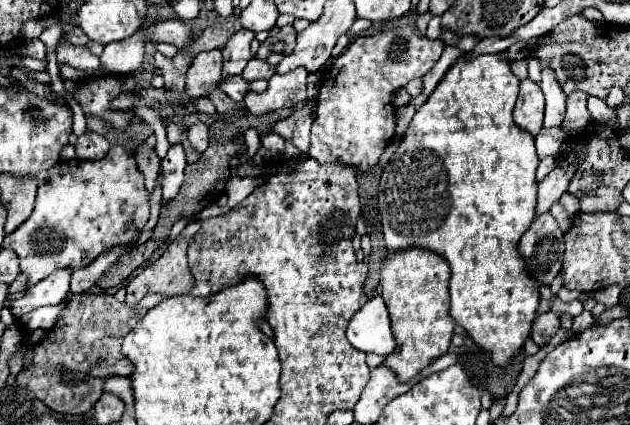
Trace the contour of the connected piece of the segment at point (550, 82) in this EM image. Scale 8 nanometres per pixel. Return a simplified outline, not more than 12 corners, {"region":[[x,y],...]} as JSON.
{"region":[[552,67],[542,69],[544,127],[564,119],[566,97]]}

